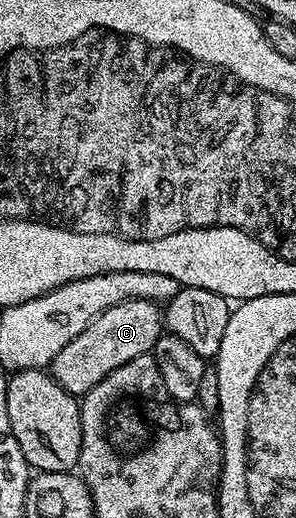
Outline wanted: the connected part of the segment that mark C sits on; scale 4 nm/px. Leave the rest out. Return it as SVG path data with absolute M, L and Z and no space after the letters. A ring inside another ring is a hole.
M126 300L102 312L84 332L69 342L69 346L64 346L61 354L50 362L50 374L61 387L82 398L97 386L97 382L113 374L113 370L125 366L125 362L148 355L164 332L165 312L156 301Z

